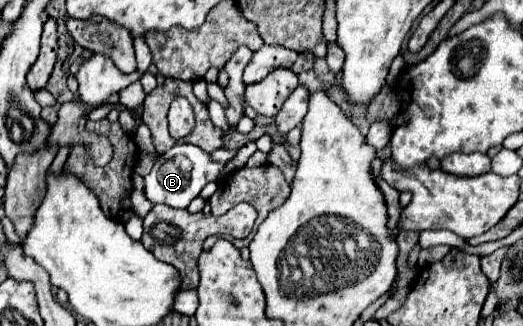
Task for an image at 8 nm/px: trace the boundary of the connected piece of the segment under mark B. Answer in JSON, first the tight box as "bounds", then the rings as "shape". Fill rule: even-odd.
{"bounds":[144,144,224,208],"shape":[[[176,144],[166,154],[162,154],[152,172],[144,178],[144,192],[152,204],[168,204],[172,208],[188,208],[188,204],[200,194],[200,190],[220,176],[224,164],[210,160],[210,154],[200,150],[194,144]]]}

